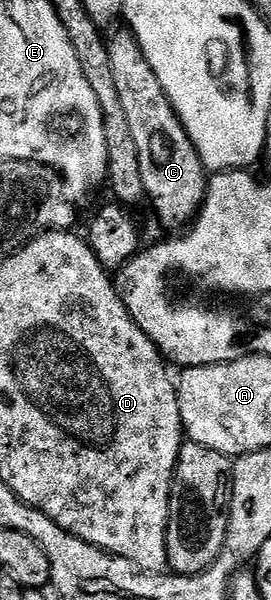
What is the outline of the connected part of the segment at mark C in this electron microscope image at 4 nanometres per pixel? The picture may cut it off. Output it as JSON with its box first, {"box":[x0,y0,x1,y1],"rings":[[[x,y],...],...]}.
{"box":[109,29,208,229],"rings":[[[121,29],[109,40],[110,56],[112,57],[112,73],[116,80],[116,90],[120,92],[120,105],[124,105],[124,117],[128,117],[128,129],[132,129],[132,141],[136,141],[136,153],[140,157],[140,177],[144,181],[144,189],[149,206],[154,206],[158,219],[166,227],[178,227],[174,229],[186,229],[193,224],[198,217],[198,210],[206,199],[208,186],[208,172],[202,164],[202,157],[194,147],[194,142],[188,137],[184,125],[179,121],[170,103],[170,98],[164,91],[164,85],[160,85],[160,77],[148,65],[140,45],[136,41],[134,32],[129,29]]]}

